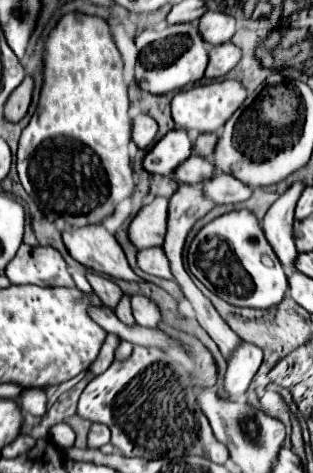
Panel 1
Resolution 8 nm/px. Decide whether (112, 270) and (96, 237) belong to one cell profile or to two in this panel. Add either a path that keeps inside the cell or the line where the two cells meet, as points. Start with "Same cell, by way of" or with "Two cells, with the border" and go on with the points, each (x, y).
Same cell, by way of (98, 255)

